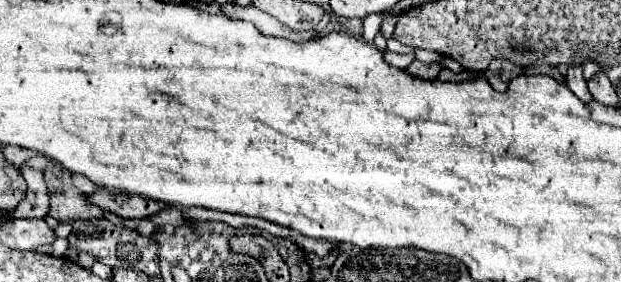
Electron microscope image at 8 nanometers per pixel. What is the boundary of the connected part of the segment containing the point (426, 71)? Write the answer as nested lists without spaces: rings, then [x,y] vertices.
[[[413,61],[409,67],[407,67],[407,73],[419,77],[419,79],[437,79],[441,71],[441,65],[439,63],[421,63],[421,61]]]

